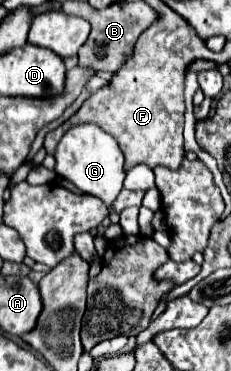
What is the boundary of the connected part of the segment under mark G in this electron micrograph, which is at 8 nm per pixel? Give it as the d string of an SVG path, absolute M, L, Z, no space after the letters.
M78 124L70 128L58 142L54 158L56 158L56 172L68 182L72 182L78 190L98 196L108 206L120 194L124 178L126 178L124 154L118 142L110 134L106 134L102 128L94 124Z

